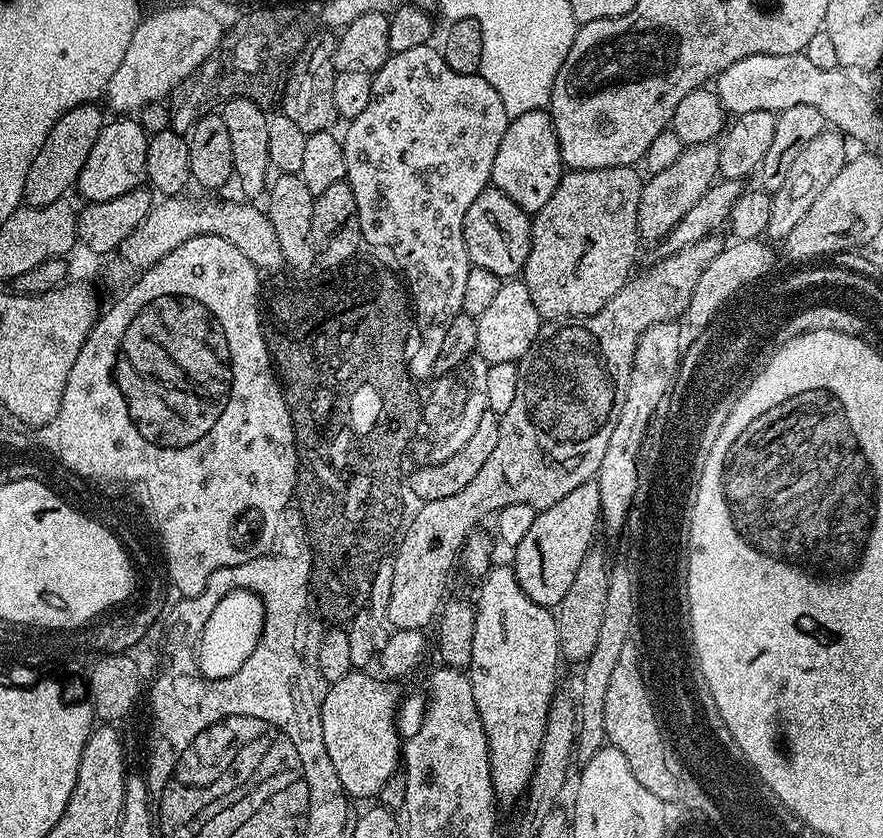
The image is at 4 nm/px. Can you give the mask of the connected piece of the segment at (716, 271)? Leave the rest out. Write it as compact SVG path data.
M757 238L752 240L733 239L732 244L725 243L721 247L718 258L702 270L702 278L698 278L698 286L694 286L694 294L690 294L688 308L684 311L683 319L695 330L704 330L708 323L716 316L716 311L731 298L735 292L743 290L747 284L760 280L774 267L774 260L768 257L768 252L773 248L771 243Z

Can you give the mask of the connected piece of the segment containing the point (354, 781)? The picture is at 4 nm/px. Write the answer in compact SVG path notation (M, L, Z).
M364 670L346 673L342 679L330 685L321 706L320 725L322 738L326 742L326 754L330 754L330 762L334 762L334 770L345 793L352 798L357 796L360 800L367 796L379 797L382 786L386 786L391 776L397 775L402 764L402 735L396 729L396 703L400 700L400 692L392 685L395 683L379 675L376 677L368 674Z

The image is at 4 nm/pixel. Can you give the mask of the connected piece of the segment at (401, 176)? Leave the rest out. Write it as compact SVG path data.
M431 43L422 46L413 46L411 50L391 53L388 61L372 76L372 93L370 102L353 120L347 121L345 132L342 132L344 150L374 150L374 170L376 180L388 182L388 232L384 232L380 238L376 238L370 245L372 252L377 252L379 263L395 270L402 277L406 285L406 291L410 297L410 308L414 313L414 339L410 344L410 351L406 361L408 372L412 379L423 382L428 375L435 373L438 358L443 354L442 342L447 340L447 331L456 315L463 312L462 297L466 291L466 274L470 267L466 254L466 242L464 241L464 223L466 222L466 210L470 210L470 202L482 194L482 190L489 187L494 170L494 158L498 154L498 146L502 146L502 134L508 129L509 116L506 114L506 106L502 106L502 98L498 98L498 90L490 86L484 77L477 74L458 74L446 66L443 51L439 47L432 48Z

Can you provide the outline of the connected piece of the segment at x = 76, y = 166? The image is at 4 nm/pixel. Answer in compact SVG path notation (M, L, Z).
M95 103L81 104L80 107L70 110L50 130L46 142L38 150L38 154L30 162L24 182L23 203L30 208L41 208L53 204L55 200L65 199L67 188L71 189L86 158L92 149L92 143L100 136L100 129L104 120Z

